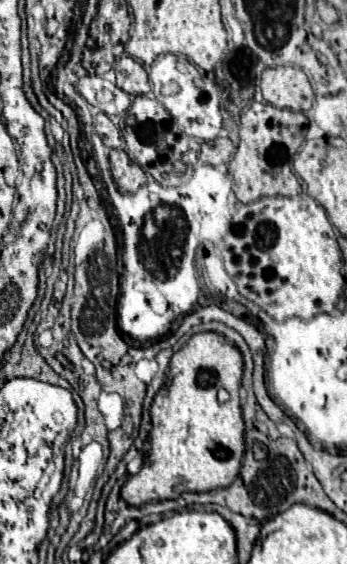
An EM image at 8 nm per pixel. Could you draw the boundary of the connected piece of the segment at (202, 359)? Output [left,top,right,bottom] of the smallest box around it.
[122,332,244,506]

